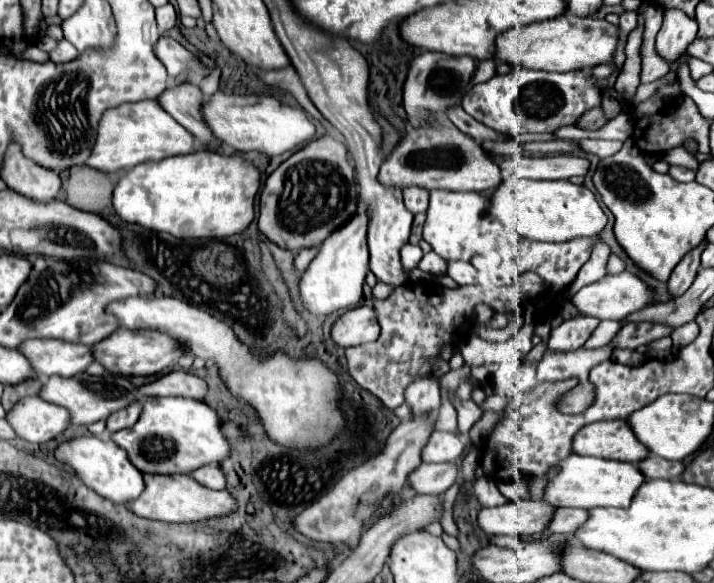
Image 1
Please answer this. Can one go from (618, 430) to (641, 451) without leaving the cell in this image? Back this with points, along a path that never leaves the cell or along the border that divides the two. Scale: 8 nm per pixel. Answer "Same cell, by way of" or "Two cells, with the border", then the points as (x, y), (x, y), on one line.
Same cell, by way of (628, 443)

